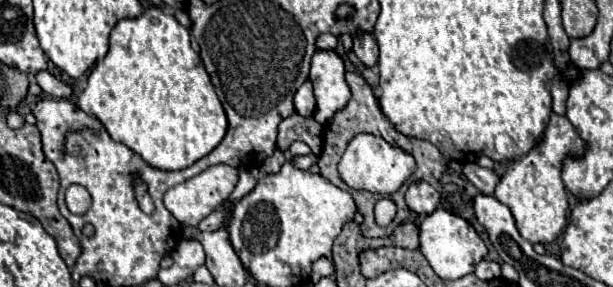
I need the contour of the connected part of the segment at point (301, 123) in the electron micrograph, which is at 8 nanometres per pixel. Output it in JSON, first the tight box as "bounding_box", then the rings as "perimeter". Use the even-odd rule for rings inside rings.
{"bounding_box":[278,113,322,157],"perimeter":[[[298,113],[290,115],[280,123],[278,131],[278,149],[288,151],[294,141],[304,141],[312,153],[318,157],[322,151],[322,125],[312,117],[302,117]]]}

